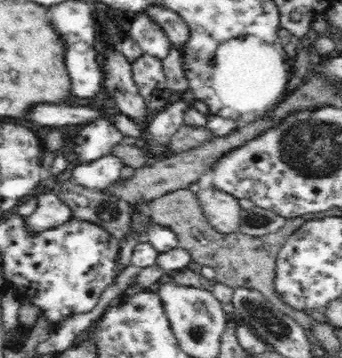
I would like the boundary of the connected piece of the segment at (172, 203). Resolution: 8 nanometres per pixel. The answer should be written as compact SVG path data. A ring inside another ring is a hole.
M188 188L169 192L159 198L146 202L148 216L153 223L169 227L177 236L178 248L183 248L190 252L190 263L210 266L217 274L216 282L227 284L233 289L247 288L257 290L261 295L273 303L275 308L282 310L285 315L295 319L304 329L309 330L309 322L314 320L303 312L291 308L287 302L282 300L277 290L275 290L276 258L277 253L285 244L285 238L294 230L297 230L305 218L299 220L289 220L289 232L283 234L283 230L265 234L265 236L251 236L239 230L235 232L217 232L209 221L202 214L200 202L195 194Z

